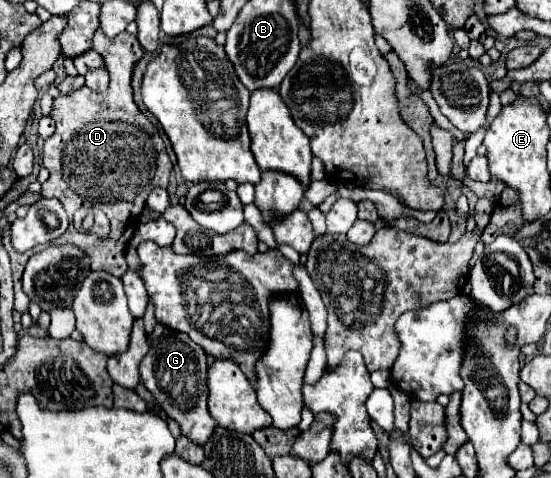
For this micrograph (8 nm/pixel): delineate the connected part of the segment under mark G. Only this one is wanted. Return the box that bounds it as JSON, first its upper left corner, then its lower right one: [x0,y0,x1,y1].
[139,322,217,444]

